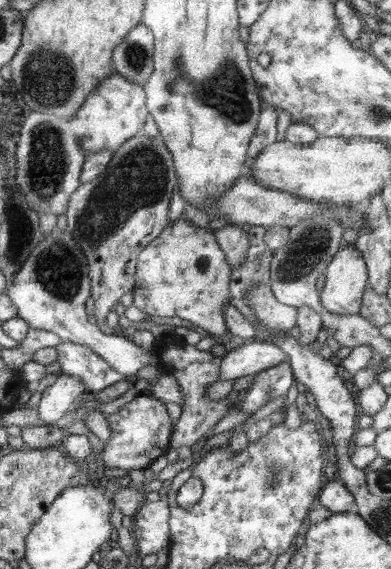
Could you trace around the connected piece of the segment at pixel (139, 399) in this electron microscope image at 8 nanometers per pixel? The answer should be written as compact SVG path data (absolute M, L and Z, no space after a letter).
M141 391L115 413L106 414L106 421L112 431L101 454L107 468L125 469L128 472L131 469L148 468L156 457L164 455L168 449L170 431L173 431L172 423L164 403L158 398L154 399L152 395L146 397Z

